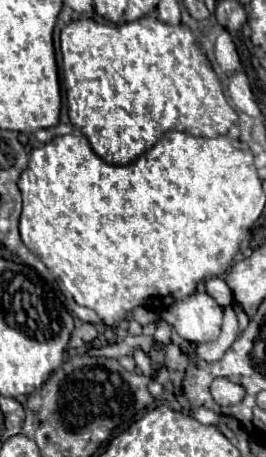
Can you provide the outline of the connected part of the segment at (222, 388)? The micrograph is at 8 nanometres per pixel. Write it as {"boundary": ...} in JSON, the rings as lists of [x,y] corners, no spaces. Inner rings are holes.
{"boundary":[[[216,378],[212,382],[212,398],[220,404],[220,406],[234,406],[238,404],[242,398],[244,398],[244,386],[242,384],[236,384],[236,382],[230,382],[228,378]]]}

